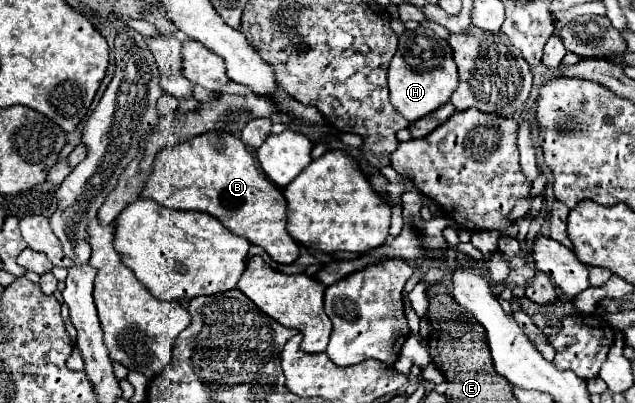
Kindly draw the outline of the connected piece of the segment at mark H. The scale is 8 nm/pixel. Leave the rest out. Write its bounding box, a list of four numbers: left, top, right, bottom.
[388,26,458,124]

